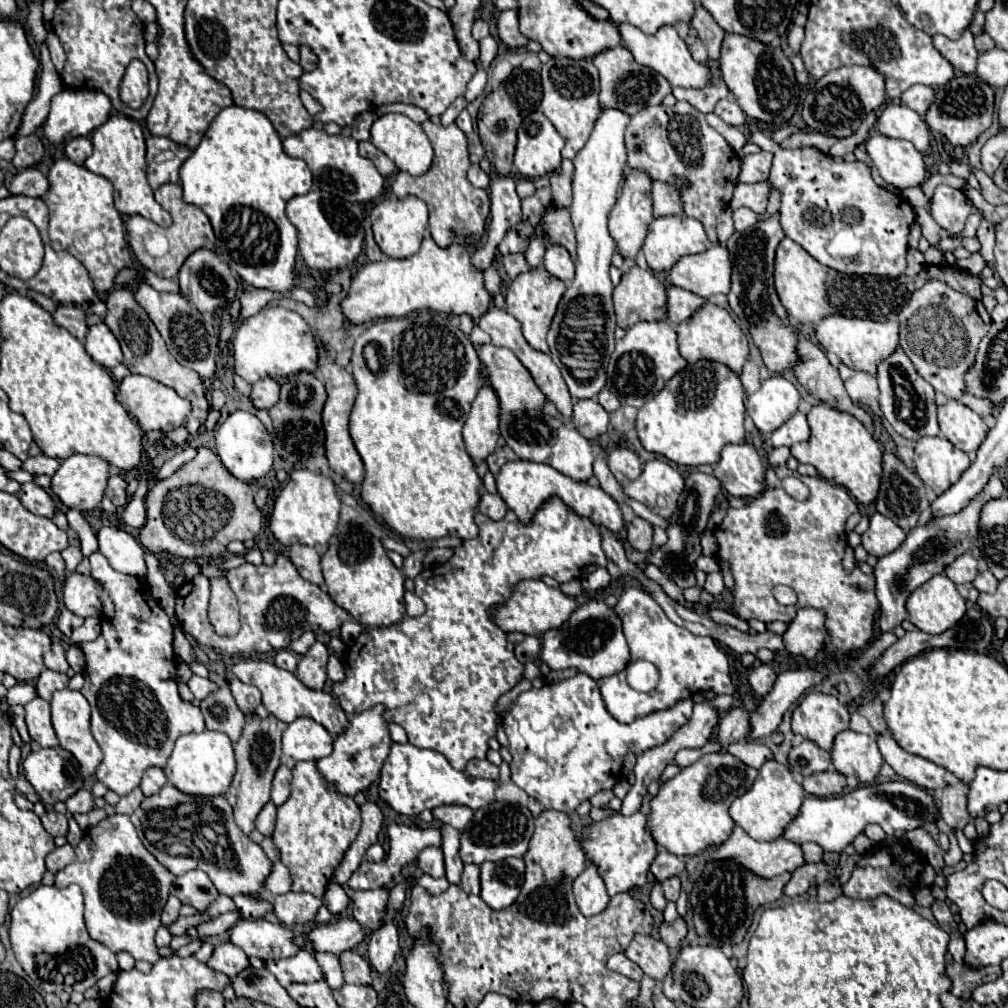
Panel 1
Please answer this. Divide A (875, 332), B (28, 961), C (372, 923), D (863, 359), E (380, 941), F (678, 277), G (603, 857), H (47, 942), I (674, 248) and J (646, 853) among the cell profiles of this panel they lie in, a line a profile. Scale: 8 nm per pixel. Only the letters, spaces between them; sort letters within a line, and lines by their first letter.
A D
B H
C
E
F
G J
I

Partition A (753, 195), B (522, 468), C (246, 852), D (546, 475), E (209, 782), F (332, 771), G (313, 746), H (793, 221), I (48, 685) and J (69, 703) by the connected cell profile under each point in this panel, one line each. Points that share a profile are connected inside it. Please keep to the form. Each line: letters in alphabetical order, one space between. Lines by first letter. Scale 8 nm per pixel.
A
B D
C
E
F
G
H
I
J

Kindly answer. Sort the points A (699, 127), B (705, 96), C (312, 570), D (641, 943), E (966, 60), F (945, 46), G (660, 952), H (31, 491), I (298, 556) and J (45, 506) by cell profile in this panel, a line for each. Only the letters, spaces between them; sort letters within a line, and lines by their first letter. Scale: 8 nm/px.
A
B
C I
D G
E F
H J

